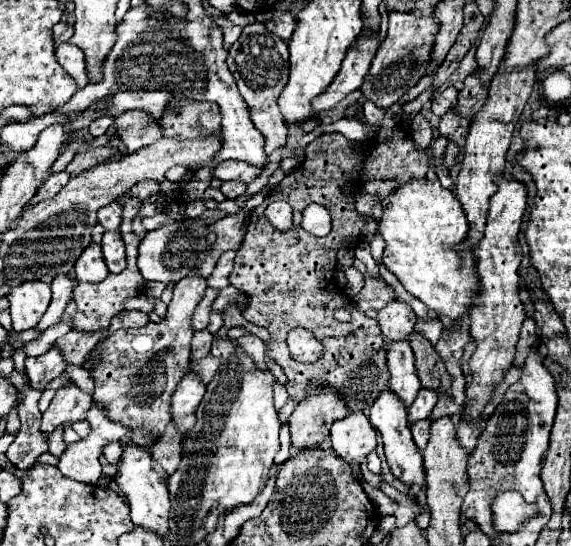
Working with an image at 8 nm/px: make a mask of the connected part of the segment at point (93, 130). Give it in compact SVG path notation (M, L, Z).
M100 115L100 119L96 119L96 121L90 123L90 127L88 127L90 135L92 135L92 137L100 137L100 135L104 135L106 129L112 125L112 121L114 121L112 115Z

